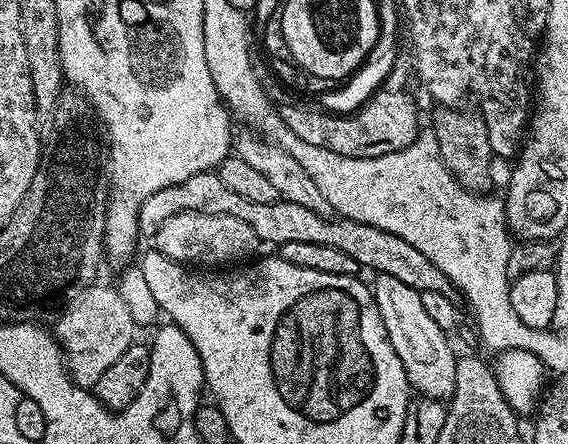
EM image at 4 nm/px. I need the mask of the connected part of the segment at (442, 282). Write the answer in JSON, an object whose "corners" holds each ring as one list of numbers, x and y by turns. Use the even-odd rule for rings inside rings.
{"corners":[[201,171,188,181,180,181,176,185,168,185,168,189,160,189,160,193,152,193,138,206,139,236,153,237,164,225,168,217,185,211,195,211,200,214,224,214,228,217,238,217,246,221,256,231,256,237,263,244,275,243,281,245,288,241,312,241,318,245,332,245,332,249,340,249,357,261,359,268,371,267,374,273,391,275,404,285,412,285,417,291,428,293,444,293,444,297,454,299,456,288,454,282,445,276,420,249,408,245,400,237,388,233,384,229,376,229,372,225,357,223,341,217,323,217,312,213,312,209,304,209,304,205,279,201,260,205,257,201,248,201,248,197,240,197,240,193,232,193,224,181,214,171]]}

